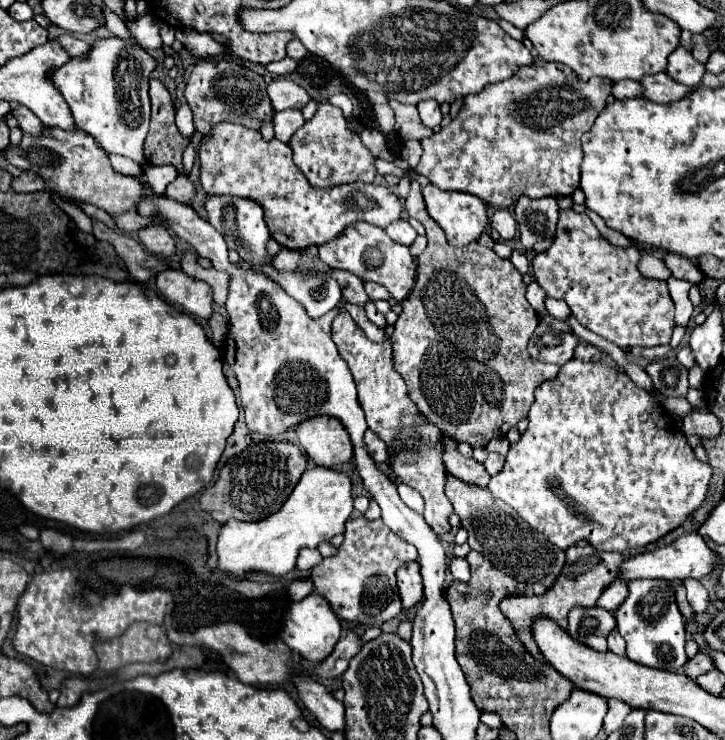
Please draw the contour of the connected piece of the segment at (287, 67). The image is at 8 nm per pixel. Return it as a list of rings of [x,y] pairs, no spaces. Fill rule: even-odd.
[[[286,56],[284,60],[280,60],[280,62],[272,62],[270,66],[266,66],[266,70],[268,72],[272,72],[272,74],[278,74],[278,76],[286,76],[286,74],[290,74],[290,72],[294,72],[296,70],[296,60],[292,60],[290,56]]]

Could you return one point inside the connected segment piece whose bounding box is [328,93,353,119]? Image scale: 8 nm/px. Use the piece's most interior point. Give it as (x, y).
(341, 100)

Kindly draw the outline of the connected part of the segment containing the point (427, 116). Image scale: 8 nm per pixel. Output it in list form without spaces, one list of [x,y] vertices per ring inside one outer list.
[[[424,100],[422,104],[418,104],[418,112],[420,112],[420,118],[422,118],[424,126],[428,126],[428,128],[440,126],[440,120],[442,120],[440,106],[434,104],[432,100]]]

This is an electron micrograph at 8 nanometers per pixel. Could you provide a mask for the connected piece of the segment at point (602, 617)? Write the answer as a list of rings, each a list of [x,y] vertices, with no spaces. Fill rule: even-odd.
[[[600,606],[572,608],[568,614],[568,634],[582,644],[606,652],[606,636],[616,628],[616,620]]]

